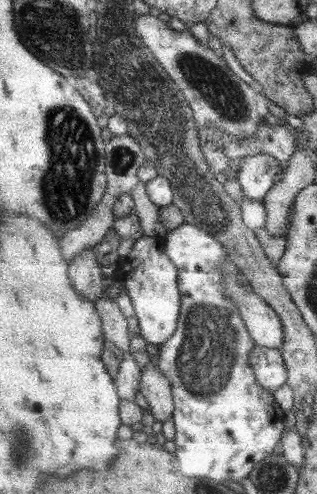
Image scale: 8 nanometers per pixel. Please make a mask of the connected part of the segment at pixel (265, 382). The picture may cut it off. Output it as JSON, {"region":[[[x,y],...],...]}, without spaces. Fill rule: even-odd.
{"region":[[[256,343],[250,353],[250,364],[256,374],[257,383],[267,392],[275,394],[289,380],[289,370],[280,349]]]}

